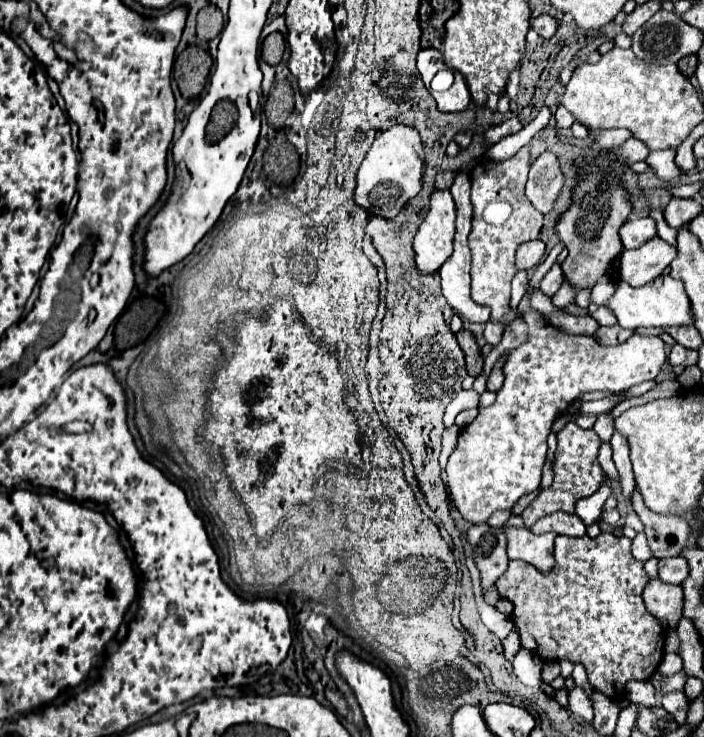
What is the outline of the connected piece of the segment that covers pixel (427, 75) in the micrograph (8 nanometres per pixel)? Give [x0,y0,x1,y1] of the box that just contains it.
[417,49,445,87]

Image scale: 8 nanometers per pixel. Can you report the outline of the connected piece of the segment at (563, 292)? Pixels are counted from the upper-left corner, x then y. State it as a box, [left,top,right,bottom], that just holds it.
[551,285,575,307]

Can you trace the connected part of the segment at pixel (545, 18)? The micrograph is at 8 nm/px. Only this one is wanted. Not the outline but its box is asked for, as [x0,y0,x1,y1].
[531,13,557,39]

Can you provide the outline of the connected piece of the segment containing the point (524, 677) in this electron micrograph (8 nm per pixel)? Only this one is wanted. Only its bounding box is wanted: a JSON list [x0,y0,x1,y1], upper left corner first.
[513,649,543,689]

